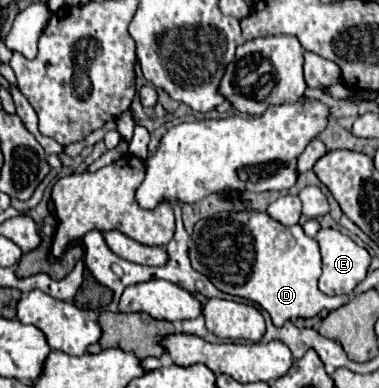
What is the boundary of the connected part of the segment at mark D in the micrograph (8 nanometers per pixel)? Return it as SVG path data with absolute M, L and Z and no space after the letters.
M222 211L208 219L200 219L194 225L194 233L190 237L190 261L192 261L192 267L198 273L206 275L220 291L236 297L244 297L248 301L258 303L262 309L266 309L276 327L282 327L288 319L314 317L322 309L338 309L346 301L346 297L328 297L318 288L322 261L316 239L308 237L300 225L286 227L276 219L272 219L268 213Z

